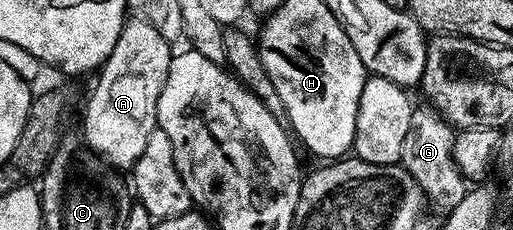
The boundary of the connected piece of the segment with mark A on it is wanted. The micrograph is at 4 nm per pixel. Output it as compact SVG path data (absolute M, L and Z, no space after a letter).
M140 18L126 19L123 30L119 34L119 42L111 50L111 54L101 65L96 73L97 85L85 104L85 140L89 143L88 151L96 154L106 165L114 164L114 169L129 170L143 154L147 146L147 138L151 138L151 130L157 126L157 107L159 106L159 94L163 94L163 86L167 82L167 70L171 70L175 52L170 41L155 30L145 20Z

